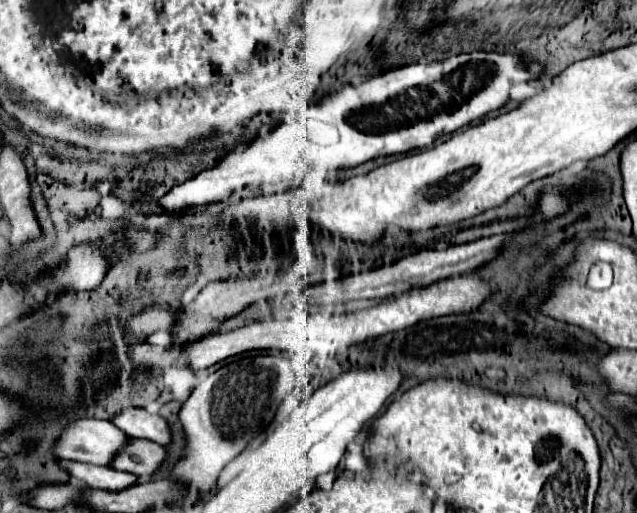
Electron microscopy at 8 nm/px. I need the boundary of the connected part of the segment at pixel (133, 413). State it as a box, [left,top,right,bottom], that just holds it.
[112,408,172,446]

